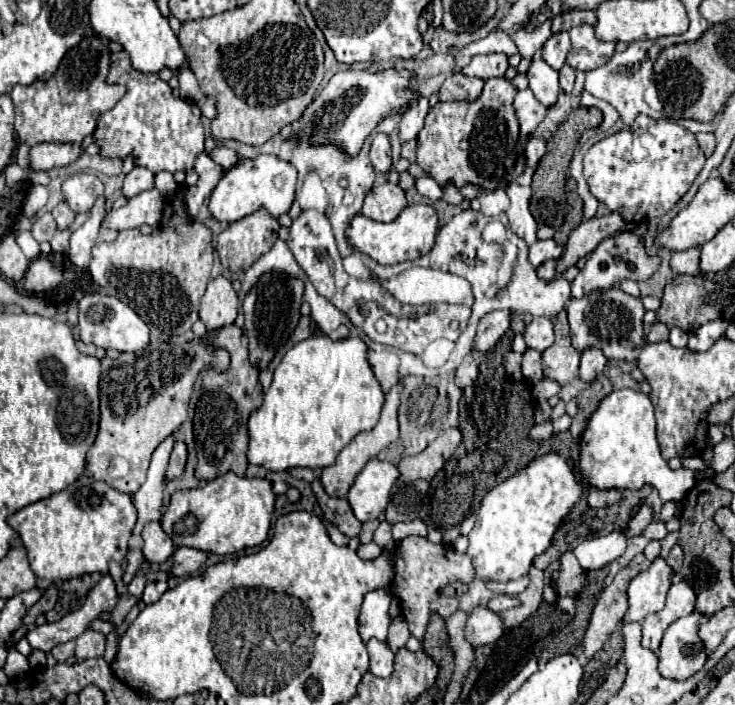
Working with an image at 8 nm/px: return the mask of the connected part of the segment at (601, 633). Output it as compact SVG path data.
M642 553L636 555L614 577L614 581L600 593L600 597L596 601L596 607L592 611L592 617L590 617L590 625L588 625L586 635L584 635L584 655L588 659L592 659L592 655L602 649L602 645L606 643L606 639L610 637L610 633L618 627L618 623L626 615L626 611L628 611L628 601L626 601L628 583L638 573L642 573L644 569L648 569L650 565L652 563Z

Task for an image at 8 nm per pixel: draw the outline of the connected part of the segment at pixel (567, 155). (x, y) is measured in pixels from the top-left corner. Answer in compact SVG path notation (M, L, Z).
M578 107L574 109L554 131L554 135L548 139L548 147L546 147L546 155L540 159L538 169L534 171L532 177L532 199L530 199L530 213L534 215L534 219L538 223L546 223L552 229L562 227L564 214L567 213L568 205L566 204L566 193L564 193L564 183L568 177L568 163L572 159L572 153L578 145L580 135L586 129L598 127L602 123L602 113L594 107Z

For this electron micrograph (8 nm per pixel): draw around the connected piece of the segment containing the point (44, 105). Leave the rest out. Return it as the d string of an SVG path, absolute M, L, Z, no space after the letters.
M84 37L74 49L70 49L58 71L48 81L34 81L32 85L16 85L12 89L10 97L14 101L16 109L16 133L20 141L50 141L50 143L82 143L84 137L92 135L96 121L102 113L112 109L120 97L124 95L122 85L108 85L106 75L110 69L110 51L108 51L108 39L104 37Z

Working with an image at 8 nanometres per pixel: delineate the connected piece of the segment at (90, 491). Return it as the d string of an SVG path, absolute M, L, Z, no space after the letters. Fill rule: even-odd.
M86 473L78 477L78 481L62 489L60 493L54 493L48 499L40 499L8 517L8 525L20 535L20 541L28 553L30 569L34 571L38 579L46 579L50 583L66 581L66 579L72 579L84 573L94 573L94 571L108 573L110 561L124 559L134 523L136 523L136 509L132 505L130 495L118 493L104 481L96 481L88 477Z

